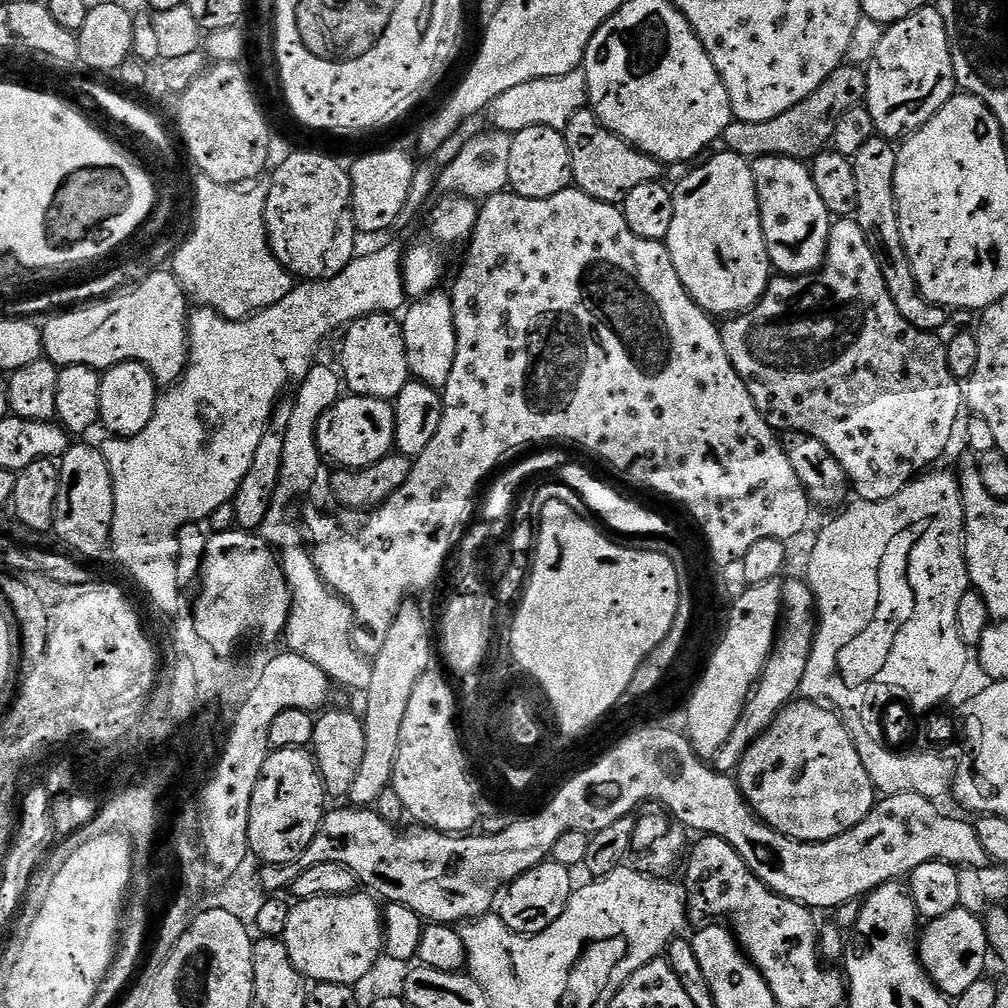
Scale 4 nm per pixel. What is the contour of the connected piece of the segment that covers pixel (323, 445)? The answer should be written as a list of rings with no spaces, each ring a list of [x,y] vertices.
[[[341,395],[337,403],[322,414],[316,428],[316,440],[323,459],[328,464],[337,464],[337,469],[369,468],[393,451],[396,442],[396,409],[387,400]]]

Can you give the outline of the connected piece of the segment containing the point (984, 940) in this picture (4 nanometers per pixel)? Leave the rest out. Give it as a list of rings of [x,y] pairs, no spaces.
[[[958,907],[942,918],[927,921],[918,936],[918,955],[924,972],[945,996],[961,996],[985,975],[990,949],[983,919]]]

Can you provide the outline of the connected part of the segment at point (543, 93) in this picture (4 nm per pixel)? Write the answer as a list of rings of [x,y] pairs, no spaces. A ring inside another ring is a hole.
[[[577,70],[565,76],[522,82],[522,86],[514,86],[514,90],[506,90],[506,94],[497,98],[490,105],[490,113],[496,123],[493,125],[502,132],[515,134],[530,126],[550,126],[563,130],[568,127],[574,114],[585,111],[587,104],[586,74],[583,70]]]

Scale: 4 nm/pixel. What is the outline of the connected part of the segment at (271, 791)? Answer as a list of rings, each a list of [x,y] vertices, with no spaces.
[[[278,748],[269,751],[260,771],[258,786],[254,786],[254,798],[250,798],[250,826],[248,827],[248,851],[264,864],[289,864],[294,862],[310,846],[314,834],[326,811],[326,793],[315,755],[308,748]]]

